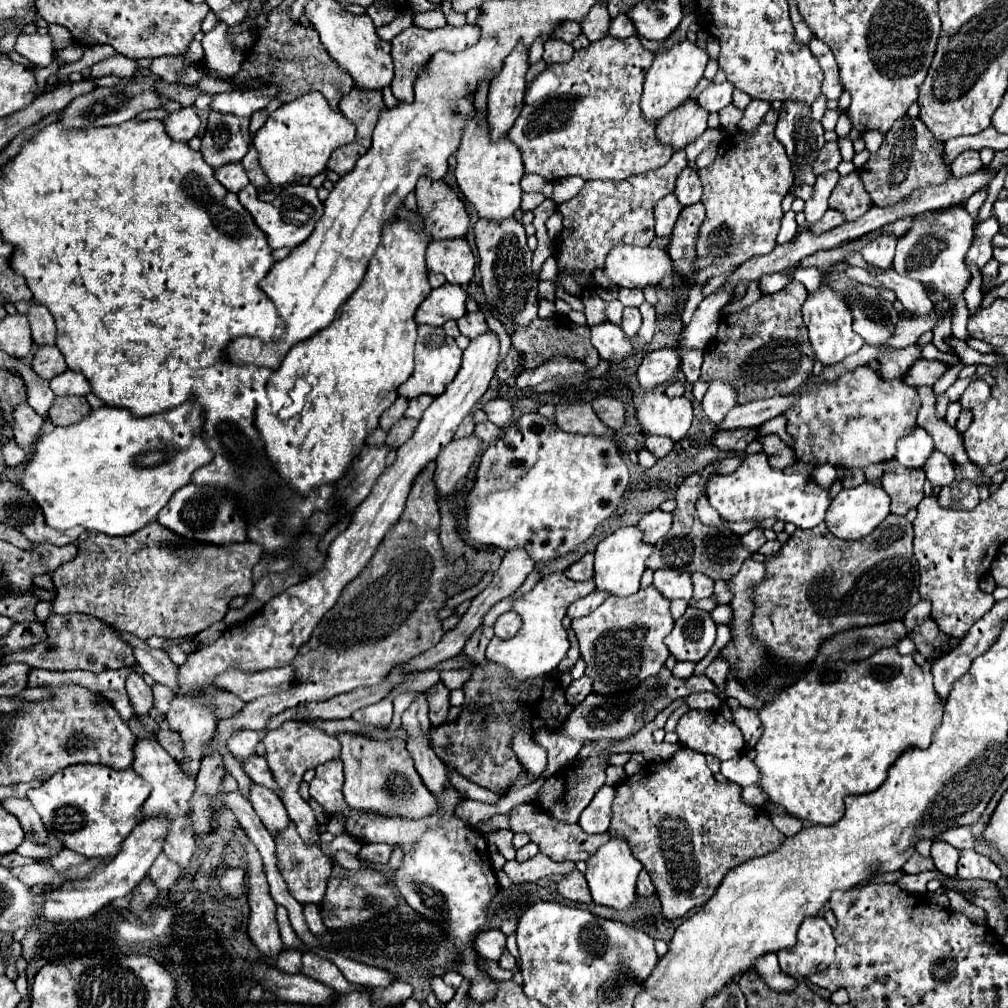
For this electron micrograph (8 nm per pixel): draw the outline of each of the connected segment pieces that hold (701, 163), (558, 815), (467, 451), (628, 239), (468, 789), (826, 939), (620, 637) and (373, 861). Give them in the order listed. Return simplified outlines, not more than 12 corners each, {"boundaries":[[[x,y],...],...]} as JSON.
{"boundaries":[[[707,147],[695,161],[697,169],[713,163],[717,147]],[[617,741],[583,745],[575,763],[549,777],[539,793],[545,813],[577,823],[605,785],[609,749]],[[473,435],[437,455],[437,497],[455,491],[481,449]],[[677,151],[623,183],[585,181],[557,205],[559,271],[591,275],[617,245],[649,247]],[[447,765],[451,784],[465,799],[497,803],[500,796]],[[823,917],[805,919],[779,967],[793,979],[829,967],[835,937]],[[611,595],[571,621],[593,693],[633,691],[669,657],[669,599]],[[369,843],[359,857],[369,865],[385,865],[393,853],[389,843]]]}

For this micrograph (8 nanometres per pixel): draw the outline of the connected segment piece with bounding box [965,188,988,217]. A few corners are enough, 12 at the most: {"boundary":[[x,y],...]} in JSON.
{"boundary":[[983,188],[974,193],[965,203],[974,217],[988,195]]}

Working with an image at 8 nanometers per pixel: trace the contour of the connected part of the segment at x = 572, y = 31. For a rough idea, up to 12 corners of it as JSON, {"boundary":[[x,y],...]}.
{"boundary":[[563,23],[555,37],[573,43],[579,33],[579,23]]}

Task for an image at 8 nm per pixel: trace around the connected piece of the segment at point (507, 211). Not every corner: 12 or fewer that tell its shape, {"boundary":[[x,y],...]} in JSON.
{"boundary":[[473,103],[457,151],[459,191],[479,219],[511,219],[523,195],[521,151],[491,143]]}

